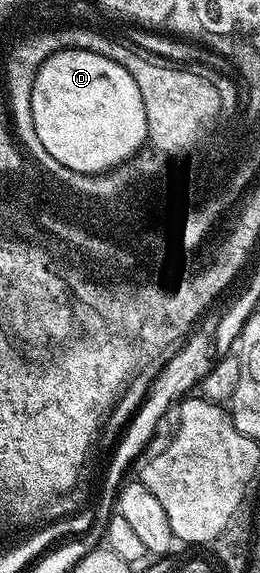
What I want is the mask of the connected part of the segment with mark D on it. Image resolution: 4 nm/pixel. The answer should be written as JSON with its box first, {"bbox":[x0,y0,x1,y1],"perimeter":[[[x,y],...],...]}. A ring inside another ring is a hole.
{"bbox":[30,47,148,175],"perimeter":[[[67,47],[65,51],[54,53],[40,68],[34,77],[34,85],[32,86],[32,96],[30,97],[30,109],[34,119],[34,133],[38,133],[38,139],[42,141],[48,153],[48,158],[53,164],[57,163],[60,167],[65,167],[65,172],[86,173],[99,175],[100,172],[106,172],[113,167],[119,167],[135,153],[136,150],[143,148],[148,142],[148,129],[146,117],[146,105],[142,105],[142,93],[138,93],[138,85],[134,81],[134,77],[130,77],[130,73],[126,73],[126,69],[122,69],[122,65],[118,65],[118,61],[110,61],[110,57],[98,57],[98,53],[90,53],[83,51],[77,47]]]}

